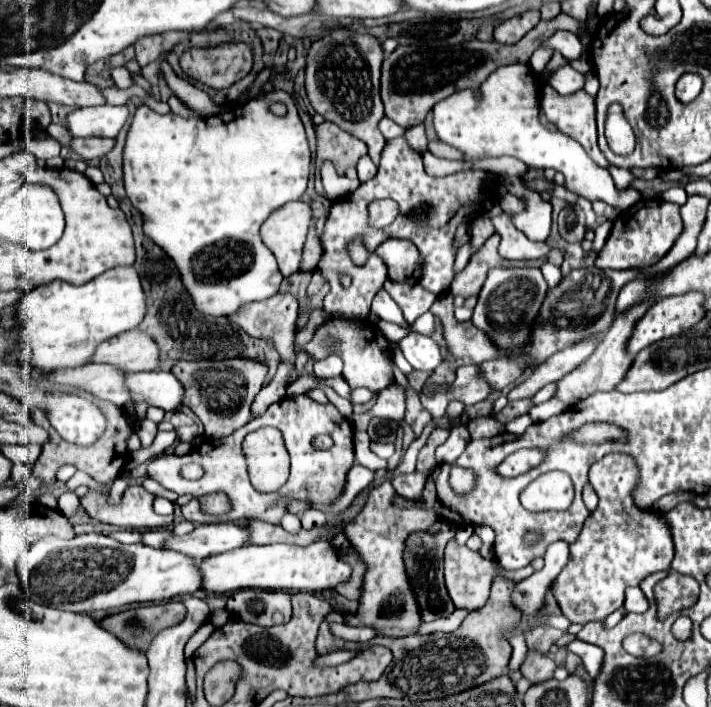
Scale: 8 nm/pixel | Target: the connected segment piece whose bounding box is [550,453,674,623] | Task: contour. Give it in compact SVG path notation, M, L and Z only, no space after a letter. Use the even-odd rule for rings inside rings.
M610 453L604 459L596 461L590 467L590 485L594 487L600 503L584 521L584 527L578 539L570 545L570 559L560 575L552 581L552 593L562 609L562 615L570 623L588 623L588 621L602 621L612 611L624 605L624 591L628 587L638 587L642 579L652 573L668 569L674 557L674 541L670 525L666 523L662 513L654 509L642 509L634 503L632 493L640 481L640 469L636 461L626 453Z

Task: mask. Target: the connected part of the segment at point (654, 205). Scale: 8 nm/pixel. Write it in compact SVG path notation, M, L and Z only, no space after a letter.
M640 199L636 205L622 213L606 239L606 245L596 257L596 267L600 269L644 269L660 261L670 247L674 245L676 237L680 235L682 219L680 219L680 205L666 203L666 201L650 201Z

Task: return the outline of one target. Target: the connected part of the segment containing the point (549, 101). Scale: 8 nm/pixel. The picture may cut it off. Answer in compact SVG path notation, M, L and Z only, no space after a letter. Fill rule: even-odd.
M544 87L540 105L548 121L554 123L556 129L576 139L598 167L610 169L608 159L598 147L594 97L590 97L586 91L576 93L576 97L560 97L560 93L556 93L552 87Z

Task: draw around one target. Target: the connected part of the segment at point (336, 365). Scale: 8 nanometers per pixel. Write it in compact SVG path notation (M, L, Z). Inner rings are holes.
M329 355L326 359L316 361L313 365L313 372L320 379L328 379L340 376L343 369L343 362L339 356Z

